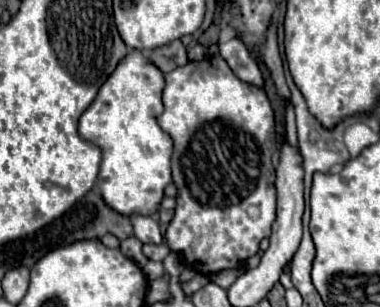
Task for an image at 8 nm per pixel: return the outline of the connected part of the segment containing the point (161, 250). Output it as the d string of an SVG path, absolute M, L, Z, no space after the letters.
M161 243L161 245L143 245L143 253L153 261L163 261L169 255L169 247L165 243Z

